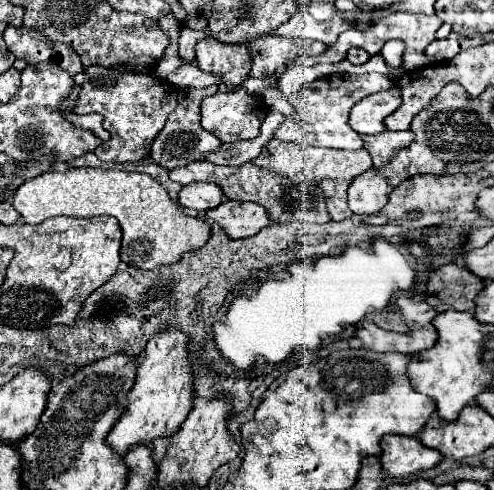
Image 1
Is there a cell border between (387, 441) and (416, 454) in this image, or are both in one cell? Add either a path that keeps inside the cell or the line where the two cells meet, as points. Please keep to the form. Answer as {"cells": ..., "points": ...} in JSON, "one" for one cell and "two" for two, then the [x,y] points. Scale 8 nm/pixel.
{"cells":"one","points":[[401,453]]}

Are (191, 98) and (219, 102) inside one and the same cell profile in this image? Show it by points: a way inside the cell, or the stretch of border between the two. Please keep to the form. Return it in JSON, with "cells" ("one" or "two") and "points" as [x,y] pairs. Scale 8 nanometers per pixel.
{"cells":"two","points":[[219,90],[202,101],[201,124],[206,131],[213,133],[223,143]]}

